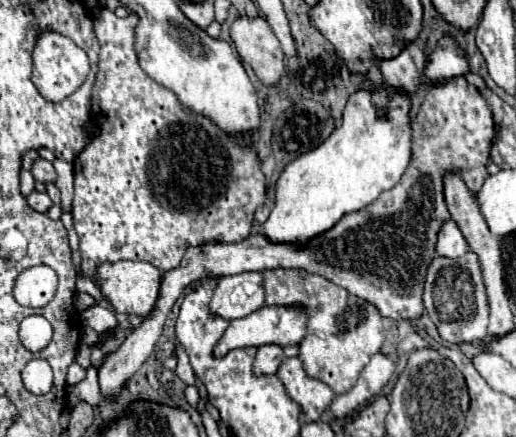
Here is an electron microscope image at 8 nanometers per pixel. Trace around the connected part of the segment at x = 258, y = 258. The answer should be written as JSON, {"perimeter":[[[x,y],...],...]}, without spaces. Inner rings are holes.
{"perimeter":[[[455,77],[443,87],[433,87],[425,101],[421,103],[417,115],[411,121],[413,129],[413,139],[411,139],[411,163],[405,169],[401,181],[379,195],[377,201],[373,201],[369,207],[345,215],[333,231],[327,231],[325,235],[313,239],[305,251],[297,251],[295,247],[285,247],[285,245],[273,245],[269,243],[263,235],[253,235],[243,239],[241,243],[231,243],[231,245],[201,245],[201,247],[189,247],[185,251],[185,257],[181,265],[173,271],[163,273],[163,283],[161,283],[161,299],[157,301],[157,307],[153,309],[153,315],[145,317],[143,323],[127,335],[125,343],[119,347],[117,353],[113,353],[103,367],[99,369],[99,385],[101,385],[101,395],[105,401],[117,401],[121,391],[125,389],[125,383],[135,375],[135,371],[143,365],[143,361],[153,353],[153,347],[163,331],[163,323],[167,313],[171,311],[173,303],[177,297],[183,293],[183,289],[195,281],[201,279],[211,279],[211,277],[223,277],[223,275],[235,275],[235,273],[245,273],[245,271],[263,271],[263,269],[275,269],[275,267],[297,267],[305,269],[309,273],[317,273],[327,277],[329,281],[345,287],[349,293],[357,295],[359,299],[365,299],[373,303],[383,317],[391,317],[393,321],[399,319],[419,319],[423,313],[423,281],[425,281],[425,269],[429,267],[431,259],[435,257],[435,243],[437,243],[437,233],[441,225],[451,219],[445,199],[443,199],[443,173],[453,171],[457,173],[469,191],[475,195],[481,187],[481,183],[487,177],[487,161],[489,161],[489,149],[493,143],[493,119],[487,103],[483,101],[481,93],[465,81],[465,77]]]}

